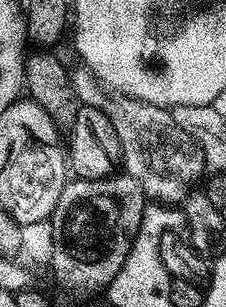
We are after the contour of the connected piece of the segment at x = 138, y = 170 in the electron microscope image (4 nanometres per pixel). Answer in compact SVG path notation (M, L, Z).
M71 73L72 88L81 105L96 108L112 120L116 140L120 140L121 165L126 166L125 173L139 182L147 199L162 204L181 203L191 193L193 186L190 185L198 177L201 179L202 170L207 169L202 150L194 142L194 137L180 128L176 120L172 120L167 107L148 104L139 98L127 98L125 94L107 92L93 74L81 73Z

